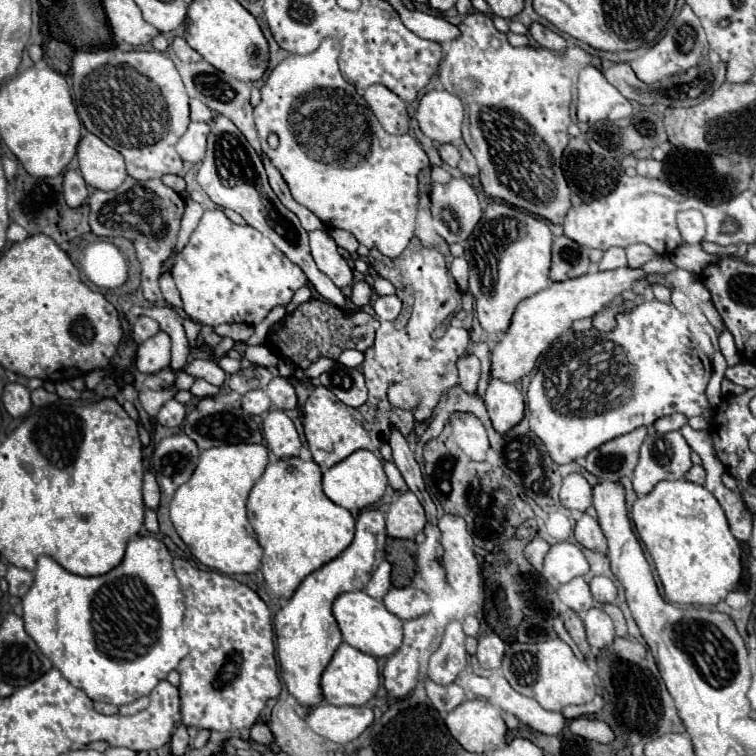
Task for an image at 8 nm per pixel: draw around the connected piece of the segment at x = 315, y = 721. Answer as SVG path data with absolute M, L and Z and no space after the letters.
M330 703L314 707L306 717L306 723L314 733L340 745L354 741L372 725L372 721L374 711L370 707L336 707Z

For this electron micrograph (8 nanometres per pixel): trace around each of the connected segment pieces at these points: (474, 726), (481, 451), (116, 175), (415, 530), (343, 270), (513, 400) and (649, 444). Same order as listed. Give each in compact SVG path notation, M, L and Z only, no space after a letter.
M470 699L452 709L446 717L452 737L472 753L488 753L506 741L506 723L486 699Z
M456 411L450 415L450 427L452 427L454 441L470 459L474 461L486 459L486 451L490 443L488 443L486 429L476 415Z
M86 133L80 139L78 163L86 183L102 191L118 189L128 175L122 153L108 147L92 133Z
M404 491L386 513L386 533L398 539L414 539L426 525L424 507L412 491Z
M328 229L310 231L310 249L312 257L322 273L326 273L338 287L352 285L352 269L340 257L338 245L330 237Z
M490 379L486 395L486 409L490 413L494 429L498 433L510 431L524 415L524 397L512 383L504 383L500 379Z
M650 427L640 447L640 461L634 469L634 491L646 495L658 481L684 479L686 471L692 467L690 453L692 449L680 431L658 433Z

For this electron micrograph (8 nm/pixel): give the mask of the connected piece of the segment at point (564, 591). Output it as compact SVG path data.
M576 577L576 579L568 581L566 585L562 585L558 589L558 597L560 597L562 603L566 603L576 613L586 611L586 609L590 609L594 605L594 597L590 593L590 587L582 577Z

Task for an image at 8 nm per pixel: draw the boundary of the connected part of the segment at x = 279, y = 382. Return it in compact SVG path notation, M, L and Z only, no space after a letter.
M274 377L264 389L264 393L270 397L274 409L294 409L296 407L294 387L282 377Z

